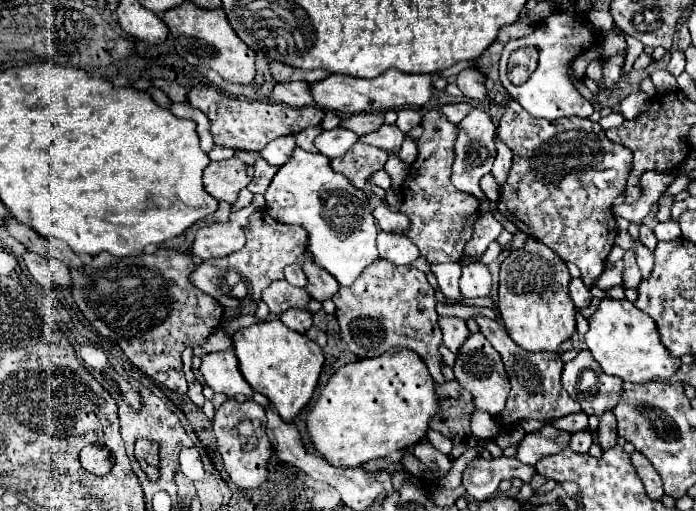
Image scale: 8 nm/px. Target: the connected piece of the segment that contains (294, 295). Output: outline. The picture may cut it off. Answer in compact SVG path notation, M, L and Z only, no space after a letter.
M277 280L263 292L263 302L269 306L271 314L283 314L289 308L301 308L307 310L311 296L305 292L305 288L291 286L287 280Z

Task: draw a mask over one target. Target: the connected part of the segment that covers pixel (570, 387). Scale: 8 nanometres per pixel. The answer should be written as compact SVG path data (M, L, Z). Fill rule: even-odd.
M581 350L575 360L565 364L561 382L585 414L601 416L603 412L613 410L621 398L623 380L601 372L589 350Z

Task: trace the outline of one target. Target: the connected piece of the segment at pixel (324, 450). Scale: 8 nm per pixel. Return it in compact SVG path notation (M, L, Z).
M391 348L387 354L377 358L363 358L339 368L311 408L307 428L311 434L311 444L323 458L337 466L355 468L371 458L385 458L393 452L401 452L425 438L429 422L439 410L441 404L437 404L433 378L421 356L417 356L417 352L409 352L409 348Z

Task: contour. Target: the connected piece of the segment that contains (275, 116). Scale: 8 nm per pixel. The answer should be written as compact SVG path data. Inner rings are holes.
M199 84L191 88L191 92L187 94L187 100L191 106L199 108L211 120L211 134L213 134L215 146L225 146L231 150L245 150L245 152L261 152L265 144L269 144L279 136L299 134L309 126L321 126L325 116L325 112L317 106L293 108L293 106L275 104L275 102L237 100L211 88L209 84Z

